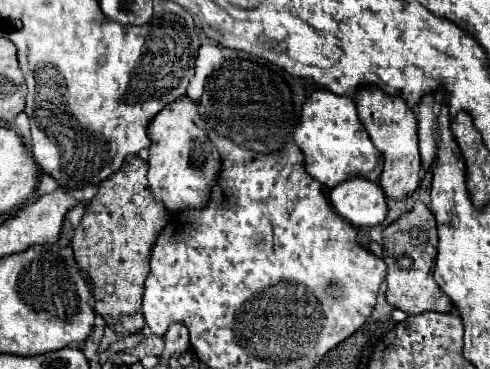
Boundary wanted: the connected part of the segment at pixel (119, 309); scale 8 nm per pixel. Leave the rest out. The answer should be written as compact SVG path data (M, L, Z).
M138 155L126 157L122 167L100 183L98 193L86 205L86 213L72 237L76 263L88 273L92 283L94 309L112 331L126 335L140 333L146 323L140 309L150 251L166 225L166 207L150 195L146 171L148 163Z

